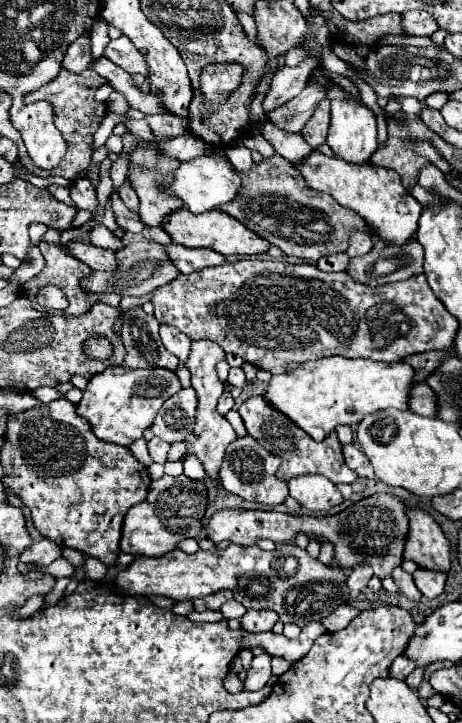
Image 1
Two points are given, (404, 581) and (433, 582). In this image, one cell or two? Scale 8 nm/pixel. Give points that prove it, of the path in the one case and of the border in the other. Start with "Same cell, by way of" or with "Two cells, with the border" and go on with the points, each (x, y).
Two cells, with the border (412, 575), (415, 585), (417, 586), (417, 589), (419, 589), (419, 591), (422, 593), (422, 596)

